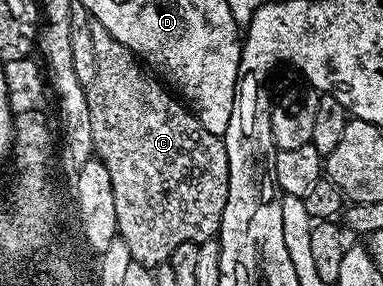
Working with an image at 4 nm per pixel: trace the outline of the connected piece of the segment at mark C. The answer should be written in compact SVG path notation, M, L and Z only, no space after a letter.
M93 23L91 40L95 47L95 79L87 86L87 107L91 107L91 135L96 160L111 171L117 235L127 247L131 247L134 261L148 267L164 265L179 243L202 243L214 240L220 234L229 182L225 142L204 129L196 112L186 108L164 84L161 86L137 54L123 47L111 31Z

